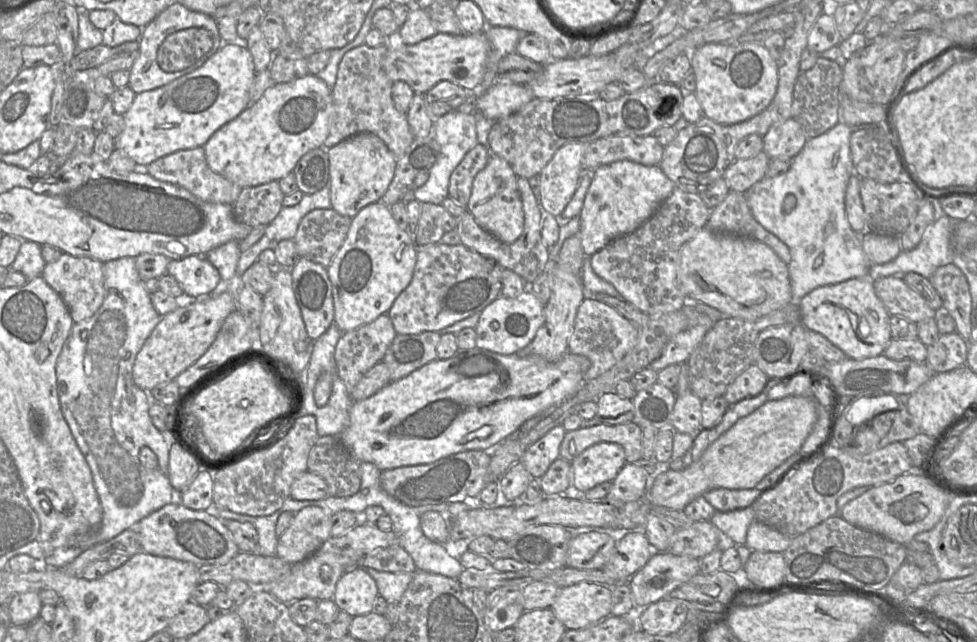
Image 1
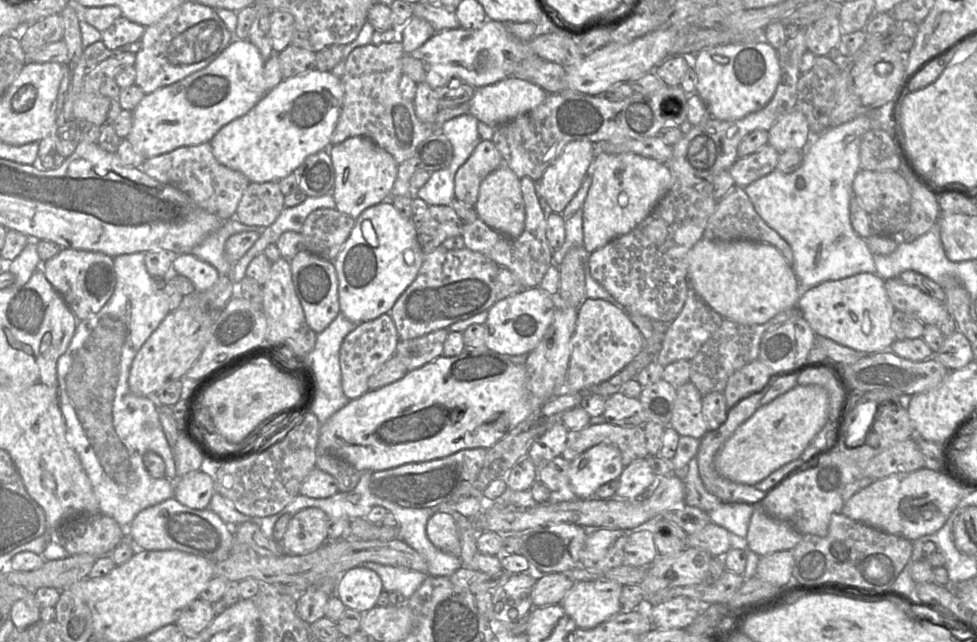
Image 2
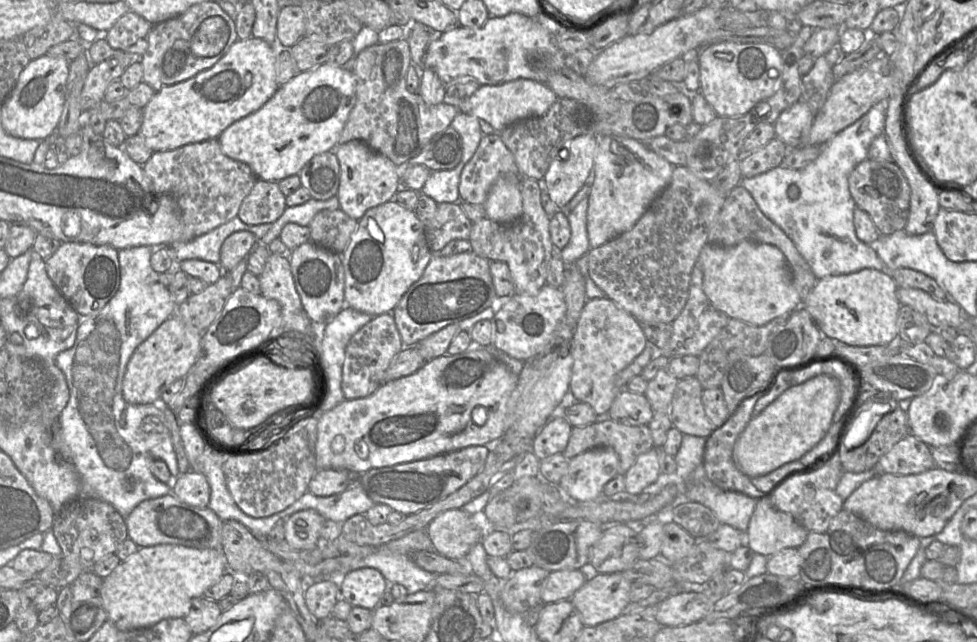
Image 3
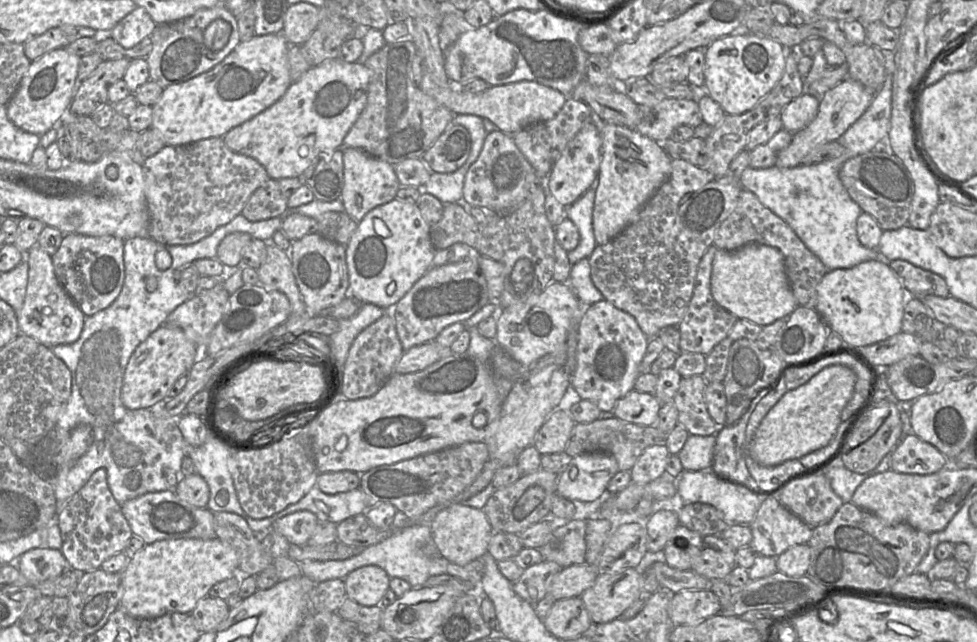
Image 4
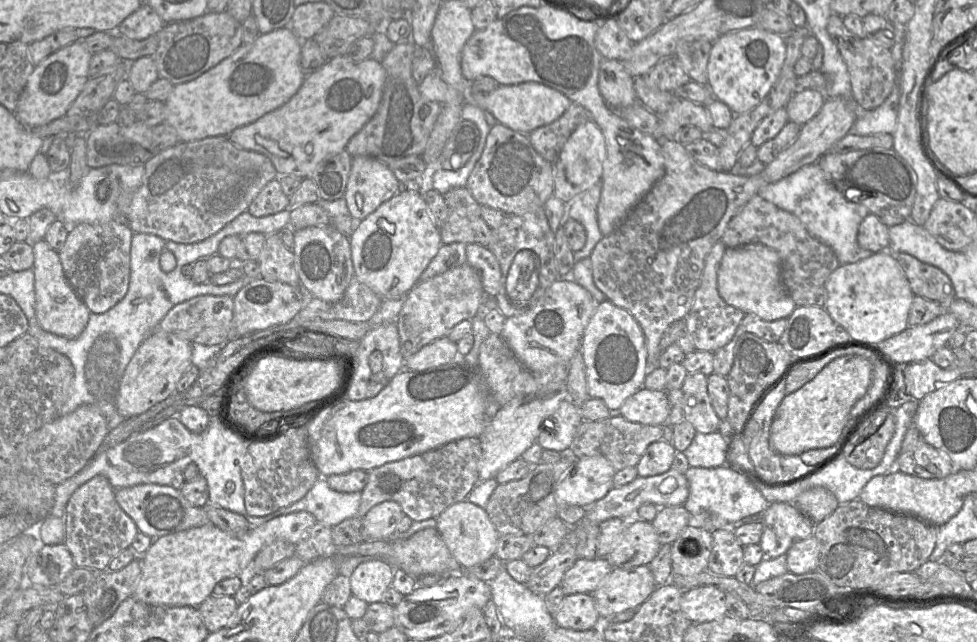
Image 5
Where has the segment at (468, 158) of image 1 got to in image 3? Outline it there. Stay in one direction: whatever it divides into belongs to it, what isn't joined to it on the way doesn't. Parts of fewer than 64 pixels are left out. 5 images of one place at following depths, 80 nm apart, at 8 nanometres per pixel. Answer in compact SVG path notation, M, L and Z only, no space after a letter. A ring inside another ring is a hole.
M499 133L483 135L474 155L465 164L461 172L460 182L459 182L459 196L460 196L459 202L465 202L472 205L483 205L483 203L487 199L491 187L500 177L517 177L520 181L520 186L521 186L522 178L519 176L518 167L516 165L514 156L501 140Z

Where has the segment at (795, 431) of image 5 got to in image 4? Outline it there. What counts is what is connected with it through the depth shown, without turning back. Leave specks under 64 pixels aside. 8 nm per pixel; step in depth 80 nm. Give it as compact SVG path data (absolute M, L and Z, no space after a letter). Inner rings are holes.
M832 365L804 385L787 391L760 423L748 445L748 455L759 465L770 467L825 447L841 423L842 411L853 395L855 383L853 370Z

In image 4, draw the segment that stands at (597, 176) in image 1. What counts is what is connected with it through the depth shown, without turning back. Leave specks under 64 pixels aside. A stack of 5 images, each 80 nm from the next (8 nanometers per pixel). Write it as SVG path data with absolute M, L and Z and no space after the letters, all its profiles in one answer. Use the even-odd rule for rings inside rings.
M601 123L601 163L593 209L593 231L598 245L606 244L634 223L648 200L671 174L671 158L662 143L634 128Z

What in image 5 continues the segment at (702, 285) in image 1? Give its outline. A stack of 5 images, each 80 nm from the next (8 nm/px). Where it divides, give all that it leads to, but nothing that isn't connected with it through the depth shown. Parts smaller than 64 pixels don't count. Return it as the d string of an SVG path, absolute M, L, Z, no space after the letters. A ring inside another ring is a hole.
M760 243L726 249L718 269L717 287L726 303L765 321L788 319L797 307L782 283L779 254Z

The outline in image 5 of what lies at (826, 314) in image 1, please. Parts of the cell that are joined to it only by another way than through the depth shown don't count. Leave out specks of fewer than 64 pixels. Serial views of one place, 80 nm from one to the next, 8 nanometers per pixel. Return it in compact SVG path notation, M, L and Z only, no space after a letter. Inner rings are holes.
M890 251L840 265L828 277L826 290L824 308L833 321L850 334L852 338L848 342L874 347L908 327L914 294L895 254Z

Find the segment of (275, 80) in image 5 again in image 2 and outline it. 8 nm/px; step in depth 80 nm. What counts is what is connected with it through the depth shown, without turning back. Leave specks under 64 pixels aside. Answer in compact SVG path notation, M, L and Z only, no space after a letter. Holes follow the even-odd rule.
M234 38L224 51L205 68L169 86L145 94L132 111L132 129L125 138L131 143L133 150L144 159L165 154L180 147L210 142L222 127L245 115L267 93L263 76L264 65L265 61L254 44L248 39Z

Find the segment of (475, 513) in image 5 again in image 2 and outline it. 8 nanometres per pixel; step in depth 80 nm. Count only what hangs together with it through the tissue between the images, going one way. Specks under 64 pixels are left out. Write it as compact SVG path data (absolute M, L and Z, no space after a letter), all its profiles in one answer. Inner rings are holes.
M436 513L426 525L426 533L438 549L459 555L459 536L454 518L450 513Z

